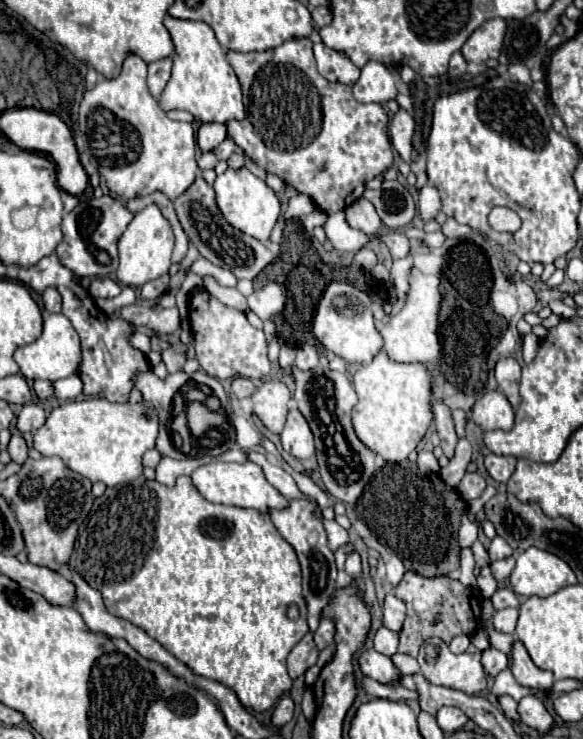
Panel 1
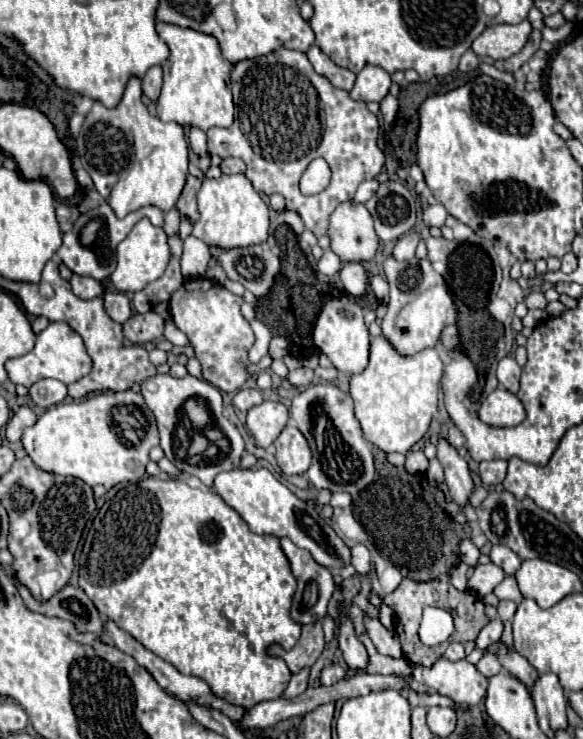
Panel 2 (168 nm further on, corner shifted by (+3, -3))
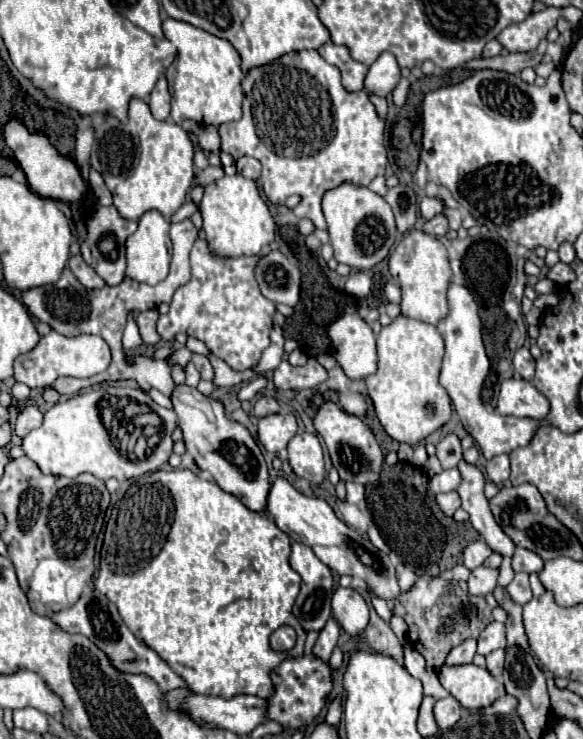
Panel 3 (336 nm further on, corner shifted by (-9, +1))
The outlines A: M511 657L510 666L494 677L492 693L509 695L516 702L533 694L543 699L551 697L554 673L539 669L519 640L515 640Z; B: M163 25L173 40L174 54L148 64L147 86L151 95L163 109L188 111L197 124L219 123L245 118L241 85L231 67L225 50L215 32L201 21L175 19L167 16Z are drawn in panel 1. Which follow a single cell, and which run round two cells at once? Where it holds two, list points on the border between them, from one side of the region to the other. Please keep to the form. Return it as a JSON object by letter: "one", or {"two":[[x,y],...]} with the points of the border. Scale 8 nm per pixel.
{"A":{"two":[[510,665],[512,675],[522,686],[538,690],[543,697]]},"B":{"two":[[171,57],[170,74],[158,99]]}}

